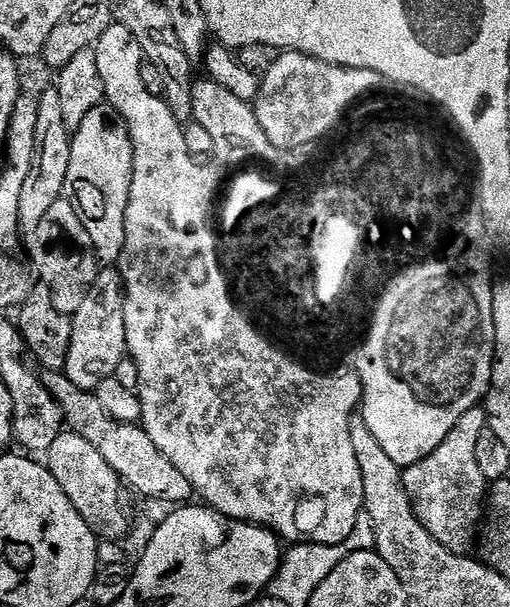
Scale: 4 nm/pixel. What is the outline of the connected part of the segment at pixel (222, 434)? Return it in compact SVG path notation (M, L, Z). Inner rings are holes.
M113 23L102 37L97 39L94 48L98 70L105 85L104 96L107 104L116 108L128 122L134 147L130 203L126 207L126 243L118 268L120 276L124 278L127 356L136 364L136 373L140 376L138 392L142 403L142 428L158 450L182 471L192 484L195 496L207 508L216 509L235 521L263 525L288 543L313 541L333 545L348 541L354 531L354 523L358 523L358 515L365 512L362 467L358 465L358 459L354 455L354 442L350 439L350 427L362 405L362 387L357 381L352 381L352 377L348 377L348 381L324 381L324 377L312 377L312 373L296 369L292 361L284 361L280 353L272 353L272 349L268 349L268 345L264 345L264 341L260 341L260 337L256 337L256 333L248 329L248 321L244 321L244 317L240 317L240 313L236 313L236 309L228 305L228 297L224 297L224 281L220 281L220 269L216 269L216 253L212 253L212 233L208 233L208 197L212 197L212 173L208 173L206 164L197 160L187 149L185 126L178 119L174 119L168 102L163 96L152 95L146 89L146 84L142 83L142 65L146 58L142 47L138 47L138 39L134 39L131 31L122 23Z

